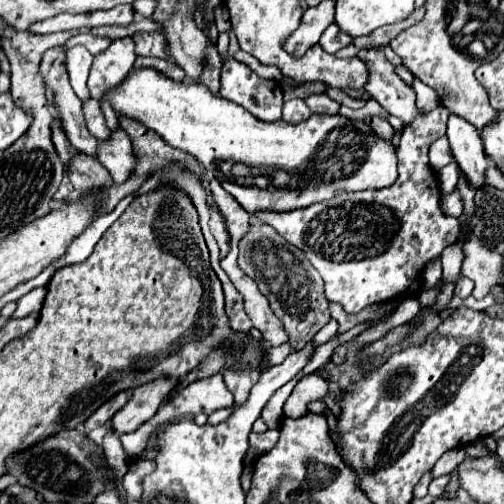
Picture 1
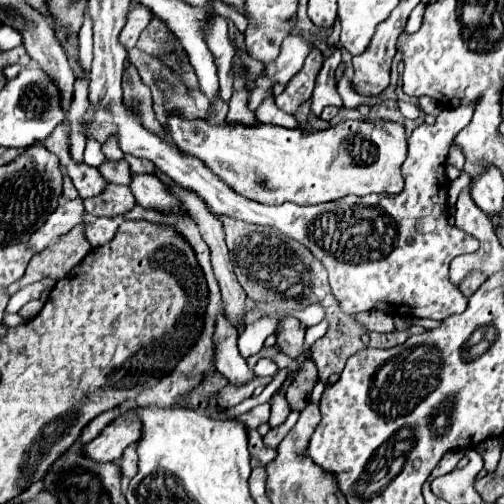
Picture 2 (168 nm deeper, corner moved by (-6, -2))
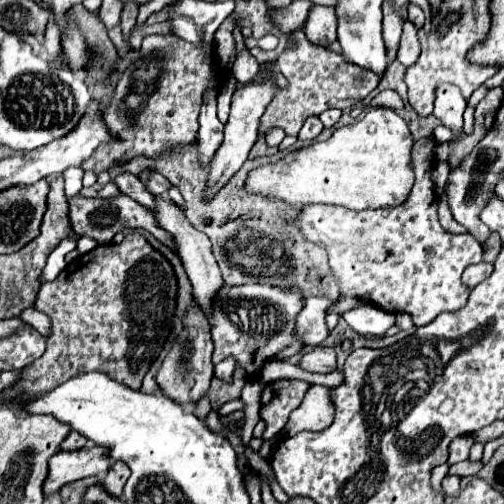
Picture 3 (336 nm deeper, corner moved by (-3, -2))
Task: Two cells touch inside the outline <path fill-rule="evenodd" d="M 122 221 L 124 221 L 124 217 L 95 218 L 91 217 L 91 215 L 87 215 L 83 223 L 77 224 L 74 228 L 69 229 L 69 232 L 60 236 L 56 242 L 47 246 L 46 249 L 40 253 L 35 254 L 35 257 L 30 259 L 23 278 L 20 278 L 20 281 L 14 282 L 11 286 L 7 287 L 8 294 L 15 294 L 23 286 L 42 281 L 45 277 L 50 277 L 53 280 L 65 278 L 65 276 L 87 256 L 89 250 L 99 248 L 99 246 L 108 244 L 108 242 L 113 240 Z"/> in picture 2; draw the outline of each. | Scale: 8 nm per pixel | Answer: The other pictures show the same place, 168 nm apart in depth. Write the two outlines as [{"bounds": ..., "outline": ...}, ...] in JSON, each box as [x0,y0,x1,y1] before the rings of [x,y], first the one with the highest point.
[{"bounds":[83,215,124,249],"outline":[[[87,215],[83,221],[85,241],[90,243],[91,249],[108,244],[113,240],[122,221],[124,221],[124,217],[95,218]]]},{"bounds":[7,223,91,294],"outline":[[[83,223],[77,224],[30,259],[23,278],[7,287],[8,294],[15,294],[23,286],[42,281],[45,277],[53,280],[65,278],[89,250],[91,246],[85,241]]]}]

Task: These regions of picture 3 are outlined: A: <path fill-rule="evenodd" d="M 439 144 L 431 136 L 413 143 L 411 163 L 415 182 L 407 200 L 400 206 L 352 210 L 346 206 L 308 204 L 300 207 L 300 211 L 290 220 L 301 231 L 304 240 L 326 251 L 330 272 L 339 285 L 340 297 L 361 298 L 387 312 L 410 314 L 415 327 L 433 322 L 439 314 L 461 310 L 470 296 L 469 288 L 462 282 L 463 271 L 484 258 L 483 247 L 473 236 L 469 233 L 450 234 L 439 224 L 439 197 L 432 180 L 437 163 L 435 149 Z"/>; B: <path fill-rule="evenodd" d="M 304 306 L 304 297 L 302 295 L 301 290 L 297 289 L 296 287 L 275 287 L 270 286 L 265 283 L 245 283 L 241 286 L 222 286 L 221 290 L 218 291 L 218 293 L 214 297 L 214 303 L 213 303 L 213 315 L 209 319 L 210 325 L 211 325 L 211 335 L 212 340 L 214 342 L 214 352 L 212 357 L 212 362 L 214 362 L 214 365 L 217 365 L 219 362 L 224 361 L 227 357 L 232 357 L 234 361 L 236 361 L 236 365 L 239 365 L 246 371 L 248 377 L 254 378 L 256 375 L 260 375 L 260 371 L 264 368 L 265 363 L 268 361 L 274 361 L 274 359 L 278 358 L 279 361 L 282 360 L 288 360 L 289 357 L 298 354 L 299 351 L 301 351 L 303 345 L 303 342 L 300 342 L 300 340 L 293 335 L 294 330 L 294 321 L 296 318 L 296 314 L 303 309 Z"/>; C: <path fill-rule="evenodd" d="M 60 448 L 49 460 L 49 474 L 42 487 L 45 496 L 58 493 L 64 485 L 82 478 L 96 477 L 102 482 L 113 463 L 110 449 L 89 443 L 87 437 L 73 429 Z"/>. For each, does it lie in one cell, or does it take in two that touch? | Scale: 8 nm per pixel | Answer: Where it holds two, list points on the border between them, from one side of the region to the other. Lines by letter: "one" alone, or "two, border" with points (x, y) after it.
A: one
B: one
C: two, border (90, 443), (78, 449), (61, 451)

